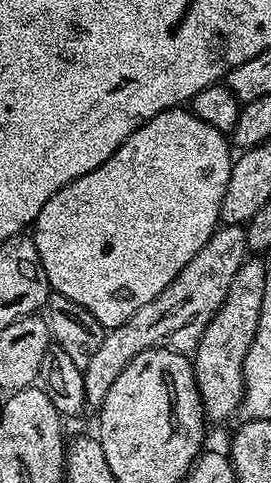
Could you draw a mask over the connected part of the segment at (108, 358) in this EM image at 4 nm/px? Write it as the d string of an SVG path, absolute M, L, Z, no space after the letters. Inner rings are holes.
M222 225L207 241L204 249L180 269L180 273L157 295L152 302L136 309L128 321L118 327L111 327L100 341L100 349L96 349L92 361L82 368L84 377L84 393L86 406L90 409L101 407L108 389L112 389L112 381L120 377L124 365L132 361L141 351L151 351L153 347L163 347L169 351L183 353L193 352L198 338L204 333L208 321L220 309L228 293L228 285L232 285L232 277L240 269L240 265L248 258L246 245L246 227L242 225Z

